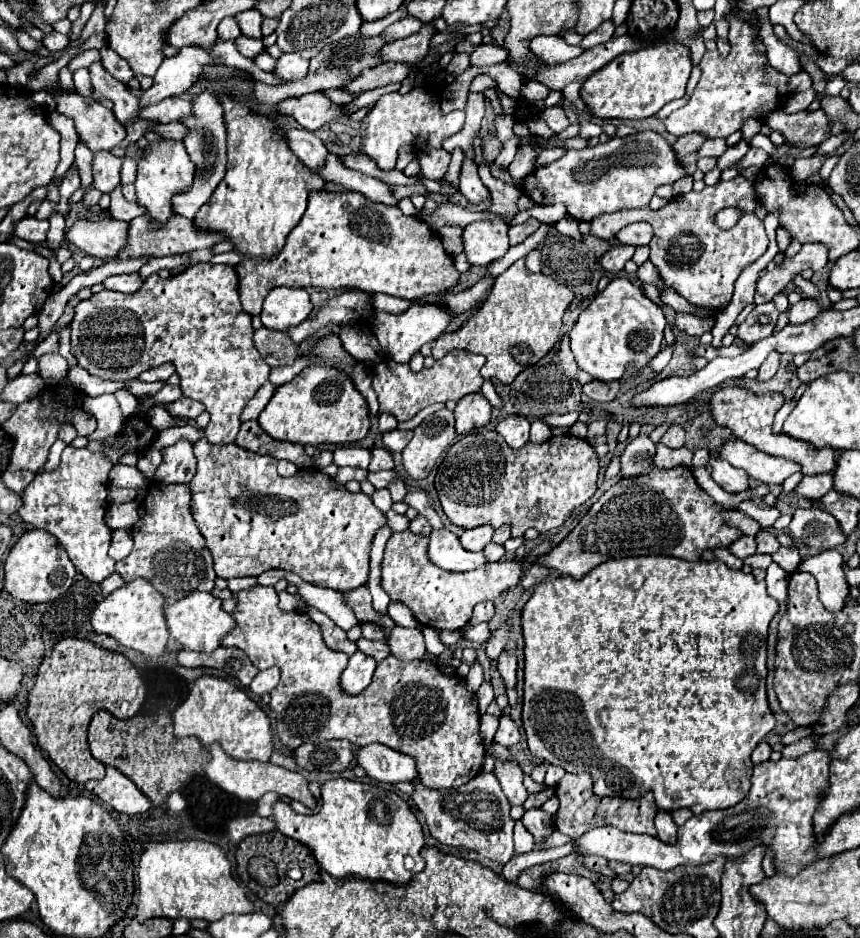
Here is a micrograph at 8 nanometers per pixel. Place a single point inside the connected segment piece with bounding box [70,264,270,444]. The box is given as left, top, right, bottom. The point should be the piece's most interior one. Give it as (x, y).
(194, 319)

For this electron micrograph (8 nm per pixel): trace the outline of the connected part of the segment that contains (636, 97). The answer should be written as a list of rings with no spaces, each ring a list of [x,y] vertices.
[[[660,42],[638,52],[614,58],[606,68],[594,72],[580,88],[580,96],[598,118],[642,120],[654,116],[664,104],[684,96],[686,82],[692,72],[690,48],[678,42]]]

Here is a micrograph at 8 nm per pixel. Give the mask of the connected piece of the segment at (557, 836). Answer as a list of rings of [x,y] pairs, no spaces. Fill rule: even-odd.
[[[552,820],[552,826],[554,826],[554,830],[552,830],[552,834],[546,838],[546,840],[542,840],[542,848],[554,848],[554,846],[564,846],[564,844],[568,844],[570,842],[570,838],[568,836],[564,836],[558,828],[556,828],[556,820]]]

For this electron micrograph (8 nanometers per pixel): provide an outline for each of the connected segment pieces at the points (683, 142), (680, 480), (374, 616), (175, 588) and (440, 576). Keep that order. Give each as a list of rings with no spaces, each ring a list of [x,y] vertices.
[[[690,132],[686,136],[680,136],[678,142],[674,144],[674,150],[678,152],[678,158],[682,160],[688,152],[694,152],[700,148],[700,144],[706,140],[706,136],[702,132]]]
[[[674,466],[674,468],[652,468],[650,472],[636,476],[636,478],[622,478],[618,484],[614,484],[610,490],[606,490],[598,502],[586,512],[586,516],[578,522],[578,526],[548,554],[538,556],[534,562],[554,568],[560,574],[572,576],[572,578],[584,578],[592,568],[596,568],[602,562],[614,560],[614,558],[626,558],[626,556],[676,556],[682,560],[700,560],[702,550],[718,548],[718,546],[730,546],[734,538],[738,538],[742,532],[736,528],[730,528],[724,518],[718,512],[716,502],[696,484],[692,470],[686,466]]]
[[[368,584],[346,592],[346,598],[348,598],[348,604],[354,610],[358,620],[370,620],[370,622],[382,624],[389,637],[392,629],[396,626],[396,622],[388,614],[380,614],[378,610],[372,608],[372,598],[370,598]]]
[[[150,484],[148,494],[144,496],[142,512],[138,524],[132,528],[134,548],[132,552],[116,562],[116,572],[124,582],[136,578],[146,578],[152,586],[170,602],[182,600],[196,590],[210,592],[214,590],[214,560],[206,546],[204,536],[200,534],[194,516],[192,516],[192,494],[186,484]]]
[[[410,530],[392,534],[382,560],[382,588],[390,594],[392,600],[406,604],[414,618],[436,630],[460,630],[472,616],[472,610],[478,602],[494,600],[504,590],[516,586],[526,570],[518,560],[500,560],[486,562],[482,568],[468,572],[448,572],[430,564],[426,556],[428,538],[416,536]]]

